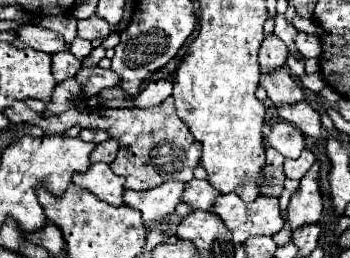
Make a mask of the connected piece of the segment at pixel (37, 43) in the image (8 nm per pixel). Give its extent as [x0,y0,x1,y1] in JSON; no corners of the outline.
[16,23,66,53]

